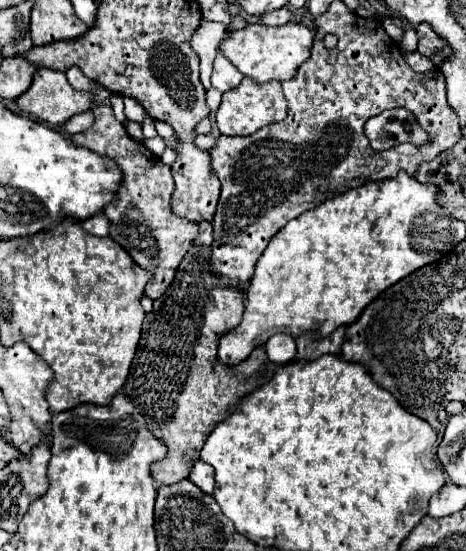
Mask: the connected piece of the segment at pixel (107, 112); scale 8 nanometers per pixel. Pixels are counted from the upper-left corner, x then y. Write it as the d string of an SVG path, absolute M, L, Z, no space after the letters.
M99 104L93 108L93 112L95 112L93 128L71 136L71 140L77 146L115 158L119 168L123 170L123 184L115 200L105 208L105 216L109 220L109 238L117 242L135 260L135 264L157 276L157 282L161 286L157 286L155 296L163 296L163 292L173 282L183 256L189 252L191 240L195 232L199 232L199 226L187 224L187 220L179 220L179 216L171 212L169 202L175 184L169 166L161 164L161 160L155 158L143 144L127 136L125 126L115 118L111 106Z

